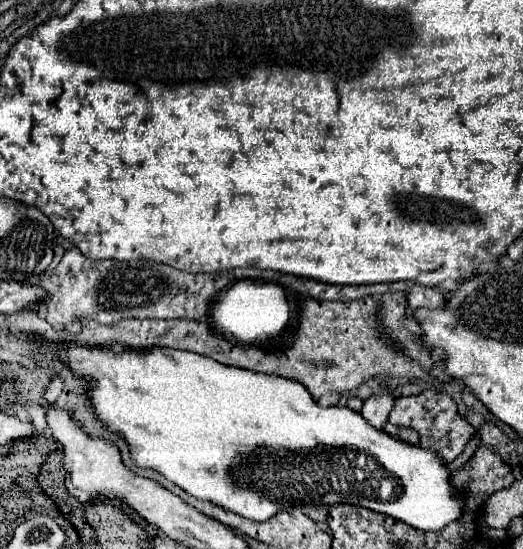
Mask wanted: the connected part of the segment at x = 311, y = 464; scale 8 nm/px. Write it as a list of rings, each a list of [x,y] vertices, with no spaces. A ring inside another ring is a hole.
[[[34,335],[32,341],[44,351],[60,355],[62,363],[76,377],[88,381],[86,395],[96,421],[126,439],[130,457],[138,467],[154,469],[192,497],[250,521],[268,521],[284,509],[300,505],[330,507],[348,503],[390,515],[414,529],[438,531],[456,521],[464,509],[460,495],[450,485],[446,465],[430,449],[408,445],[374,429],[360,413],[348,407],[322,407],[314,403],[308,389],[292,379],[226,367],[206,355],[172,347],[122,349],[116,353],[112,347],[90,347],[70,341],[52,343],[40,335]],[[262,461],[270,463],[268,471],[262,479],[250,479],[250,465],[256,463],[260,467]]]

